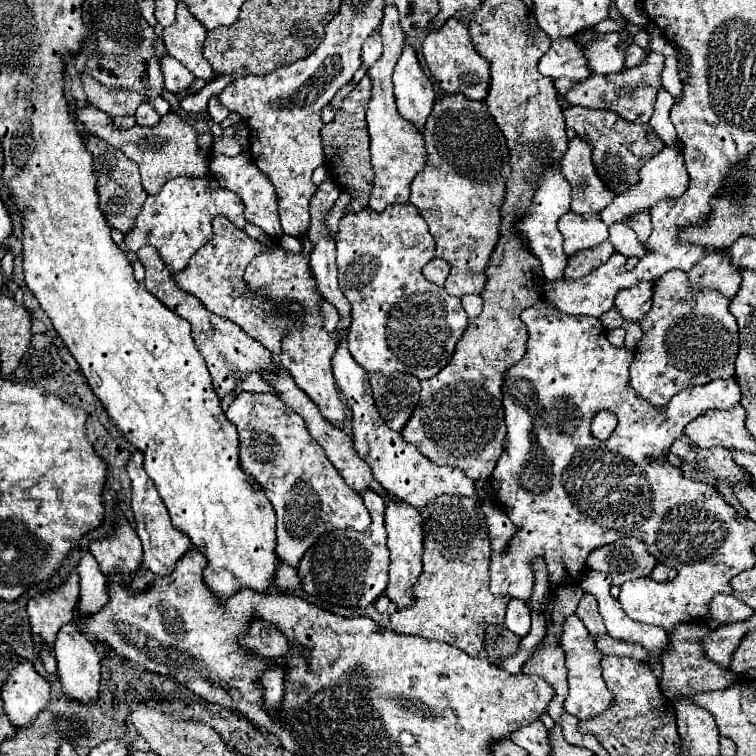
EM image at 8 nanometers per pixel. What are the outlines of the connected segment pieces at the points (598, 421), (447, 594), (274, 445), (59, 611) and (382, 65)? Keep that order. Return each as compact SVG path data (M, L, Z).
M601 410L595 418L593 418L593 434L599 438L599 440L605 440L605 438L609 438L611 436L611 432L615 430L615 426L617 426L617 418L615 418L615 414L611 414L611 412L607 412L607 410Z
M439 496L431 508L419 510L423 520L423 574L415 584L415 604L391 616L391 630L407 636L437 640L479 656L483 650L483 626L503 624L509 596L495 596L489 590L491 542L487 522L477 500L467 496Z
M239 392L225 416L235 424L239 434L239 464L243 472L263 486L263 492L277 514L275 554L283 564L297 568L303 554L327 530L369 528L371 518L361 496L345 484L327 460L323 448L315 444L305 428L305 420L287 408L279 396Z
M73 572L67 582L53 592L39 594L29 600L29 634L37 658L41 660L41 648L53 652L53 642L63 624L73 622L73 612L79 602L79 576Z
M385 6L385 16L381 22L379 34L383 36L383 54L381 58L367 70L367 76L371 78L371 100L367 104L367 128L371 138L371 164L375 170L375 180L369 196L369 208L373 212L383 212L389 204L405 204L409 202L409 186L413 178L423 170L423 164L427 160L423 134L415 128L415 124L407 124L403 118L399 118L395 94L393 94L393 82L391 74L395 68L395 62L401 54L401 48L405 44L403 30L399 28L399 14L395 12L395 6Z

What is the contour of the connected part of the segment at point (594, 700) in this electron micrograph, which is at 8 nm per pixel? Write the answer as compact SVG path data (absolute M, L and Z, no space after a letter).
M569 616L565 620L565 632L561 638L561 648L565 650L567 658L567 670L569 670L569 696L565 700L565 710L569 714L575 714L579 720L587 720L591 716L597 716L611 708L611 692L607 690L607 684L601 676L601 658L603 654L595 648L593 640L587 636L587 628L577 616Z

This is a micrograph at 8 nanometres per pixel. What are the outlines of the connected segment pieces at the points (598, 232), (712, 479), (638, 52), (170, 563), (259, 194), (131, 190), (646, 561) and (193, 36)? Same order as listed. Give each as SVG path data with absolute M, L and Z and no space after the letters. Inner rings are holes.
M567 212L557 222L559 232L565 238L565 254L573 256L577 250L597 246L609 238L607 226L599 214L575 214Z
M681 436L673 442L671 452L681 458L679 468L681 468L683 476L687 476L689 480L699 480L713 488L717 488L719 482L723 482L727 486L735 486L735 484L753 486L751 474L747 470L743 470L739 464L735 464L735 460L731 458L731 452L727 448L719 446L719 448L701 450L695 444L691 444L691 440L687 436Z
M631 44L626 50L627 56L629 56L629 48L633 48L633 52L631 52L631 62L629 62L627 58L625 59L625 68L632 68L633 66L641 64L647 55L646 49L635 44Z
M137 450L133 452L129 464L127 464L127 474L131 478L131 486L133 486L133 500L131 500L131 508L135 514L135 524L137 524L137 536L143 542L143 566L147 570L151 570L155 576L169 576L175 570L177 560L191 548L189 538L175 530L171 520L169 520L169 512L157 492L157 488L153 486L153 480L147 476L145 468L143 468L143 452Z
M239 154L239 156L213 156L211 160L211 174L219 180L219 184L223 184L223 188L239 194L243 198L245 204L245 220L249 224L259 226L261 230L265 230L269 236L277 238L281 236L281 224L279 224L279 216L277 216L277 198L275 198L275 188L273 184L267 180L267 176L263 176L263 172L259 172L259 168L255 166L253 158L249 154Z
M89 136L87 138L87 148L93 154L95 172L97 172L97 178L99 178L99 182L97 182L99 206L101 206L109 226L121 230L123 234L127 234L133 228L135 218L139 216L139 212L143 208L143 202L147 198L147 192L141 186L139 168L123 152L119 152L117 148L111 148L105 140L101 140L97 136Z
M619 538L587 556L587 566L591 570L607 572L615 586L621 586L627 580L649 576L655 564L657 562L647 552L647 546L637 538Z
M177 4L177 20L163 30L163 40L167 44L167 52L185 64L195 76L213 80L211 64L203 58L205 28L193 18L185 4Z

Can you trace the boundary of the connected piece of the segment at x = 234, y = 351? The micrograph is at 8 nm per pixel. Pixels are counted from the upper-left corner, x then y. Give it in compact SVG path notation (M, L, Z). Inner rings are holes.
M141 248L137 252L137 256L145 268L145 288L153 296L157 296L169 310L173 310L177 316L185 318L191 324L191 332L193 332L191 338L193 338L197 350L203 354L203 360L207 364L211 380L213 380L213 388L219 398L235 392L237 384L243 382L249 374L267 372L267 368L275 366L271 352L267 352L267 348L263 348L263 344L259 344L255 338L247 336L235 322L211 314L199 300L195 300L195 296L177 288L171 272L167 272L167 268L163 266L155 248Z

